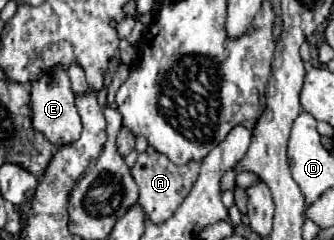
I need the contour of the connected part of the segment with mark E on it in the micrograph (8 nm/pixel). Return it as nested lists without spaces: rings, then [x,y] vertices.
[[[53,70],[45,78],[31,84],[31,108],[33,108],[33,128],[43,132],[45,138],[55,148],[71,144],[81,136],[83,126],[75,106],[75,92],[71,88],[71,80],[65,70]]]

